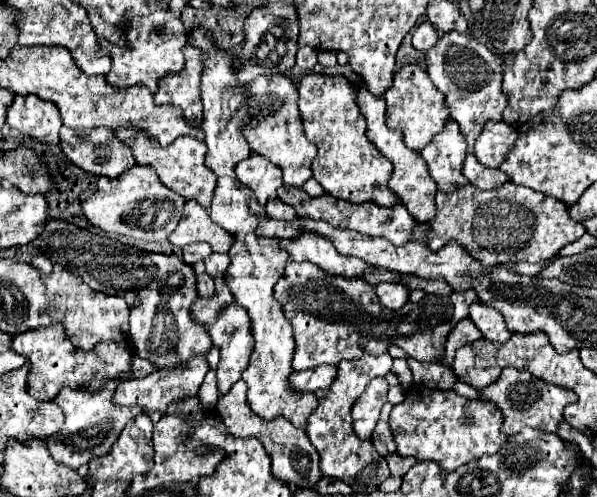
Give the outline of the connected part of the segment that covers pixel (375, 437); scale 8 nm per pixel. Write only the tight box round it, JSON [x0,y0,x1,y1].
[370,402,394,458]

